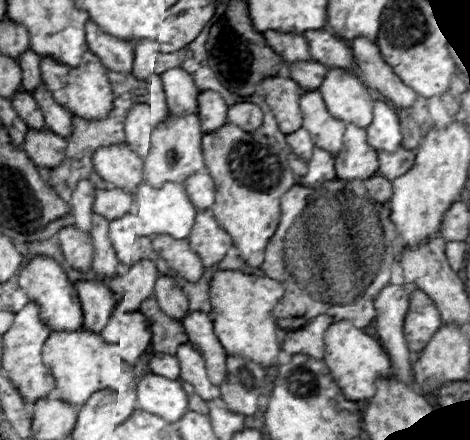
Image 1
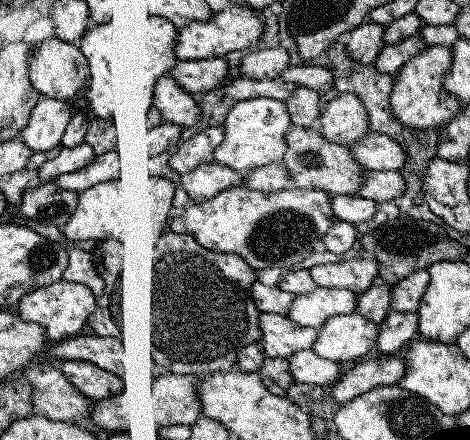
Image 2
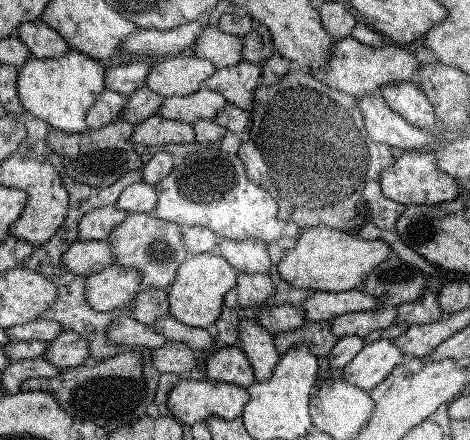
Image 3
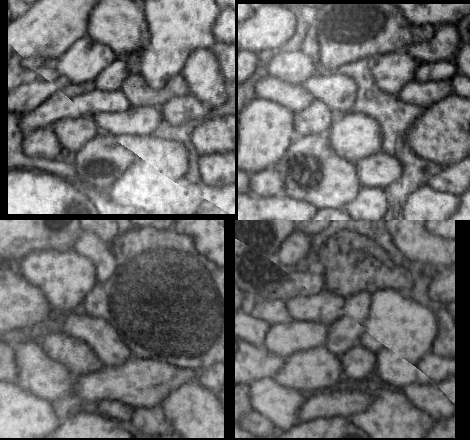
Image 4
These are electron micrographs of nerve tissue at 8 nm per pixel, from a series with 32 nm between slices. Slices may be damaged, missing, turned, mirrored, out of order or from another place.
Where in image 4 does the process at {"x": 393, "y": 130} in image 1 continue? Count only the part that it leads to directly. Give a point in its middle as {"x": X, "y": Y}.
{"x": 280, "y": 405}

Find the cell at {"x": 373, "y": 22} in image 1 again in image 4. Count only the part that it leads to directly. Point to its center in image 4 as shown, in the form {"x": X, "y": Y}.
{"x": 397, "y": 430}

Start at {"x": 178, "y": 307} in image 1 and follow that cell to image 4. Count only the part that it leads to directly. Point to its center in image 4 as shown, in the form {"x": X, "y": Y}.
{"x": 180, "y": 110}

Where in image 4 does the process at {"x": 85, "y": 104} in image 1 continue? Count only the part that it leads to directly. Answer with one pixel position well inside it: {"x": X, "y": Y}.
{"x": 442, "y": 136}

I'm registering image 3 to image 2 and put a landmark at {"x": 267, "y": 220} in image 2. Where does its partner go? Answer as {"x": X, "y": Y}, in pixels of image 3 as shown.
{"x": 214, "y": 198}

